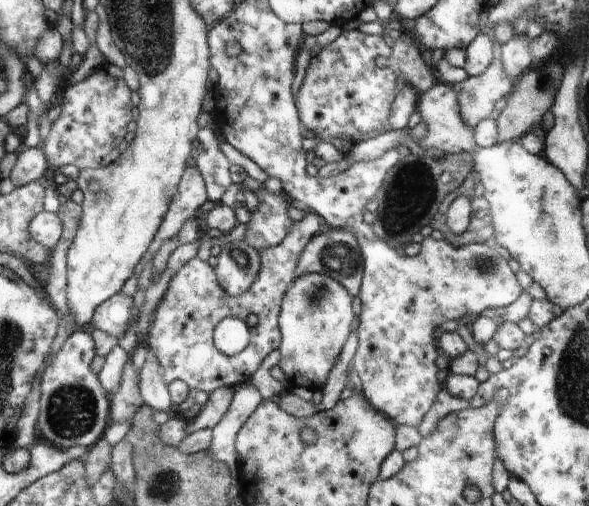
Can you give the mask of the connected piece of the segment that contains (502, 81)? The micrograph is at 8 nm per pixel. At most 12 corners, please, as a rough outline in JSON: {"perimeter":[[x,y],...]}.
{"perimeter":[[501,46],[482,75],[452,87],[471,129],[488,118],[516,82],[503,71]]}

